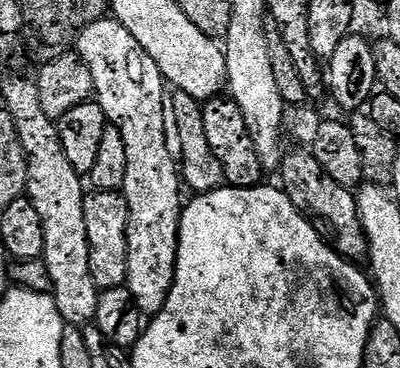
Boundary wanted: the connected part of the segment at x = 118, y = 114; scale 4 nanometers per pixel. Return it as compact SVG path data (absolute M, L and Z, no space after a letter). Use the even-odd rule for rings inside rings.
M106 16L98 22L85 27L75 39L75 52L91 68L91 80L95 100L103 108L106 119L123 136L127 148L127 176L125 177L124 196L129 205L129 281L127 288L141 309L142 315L154 316L169 300L173 281L177 272L177 242L181 236L181 190L183 179L179 173L179 162L169 151L169 138L165 135L165 118L167 122L167 83L159 72L155 60L139 48L139 40L123 28L116 18Z

